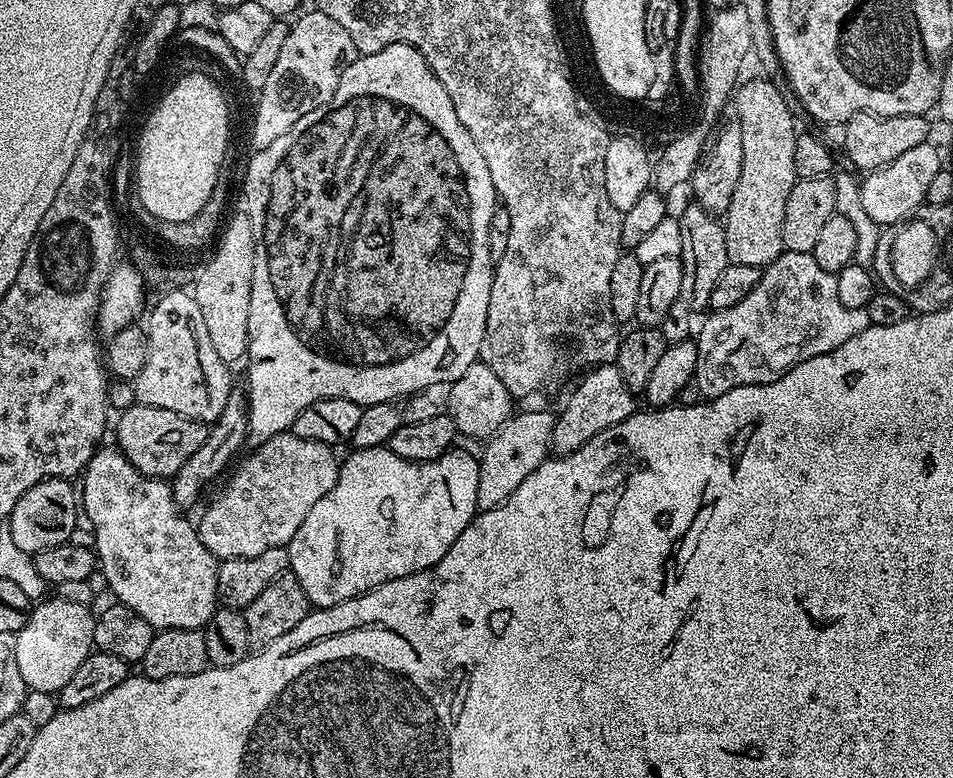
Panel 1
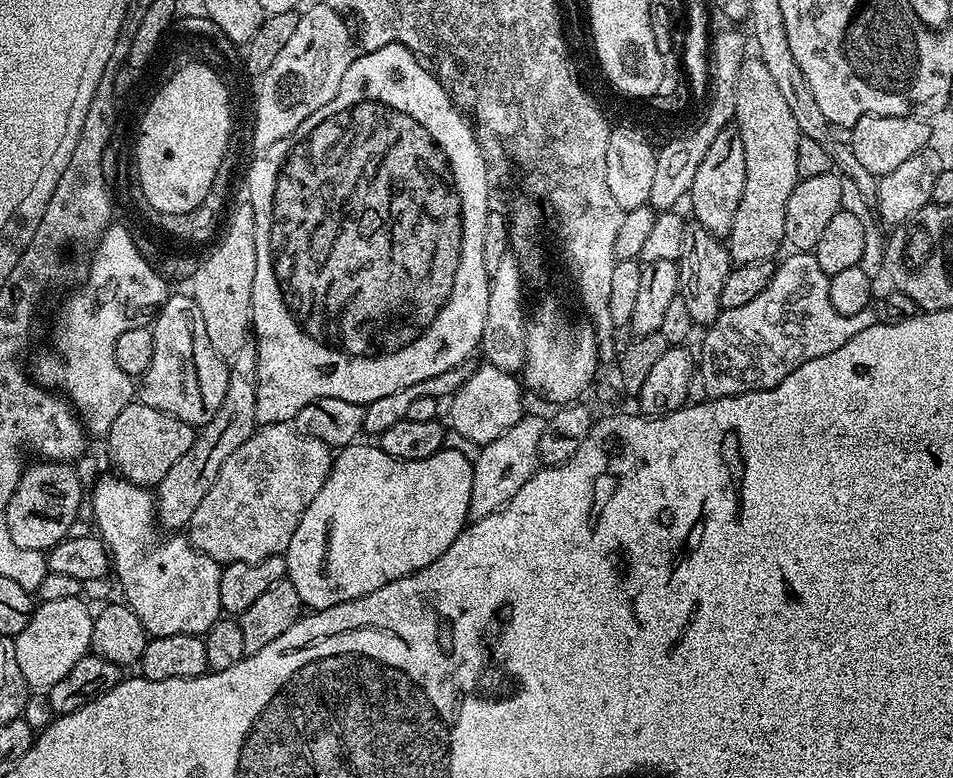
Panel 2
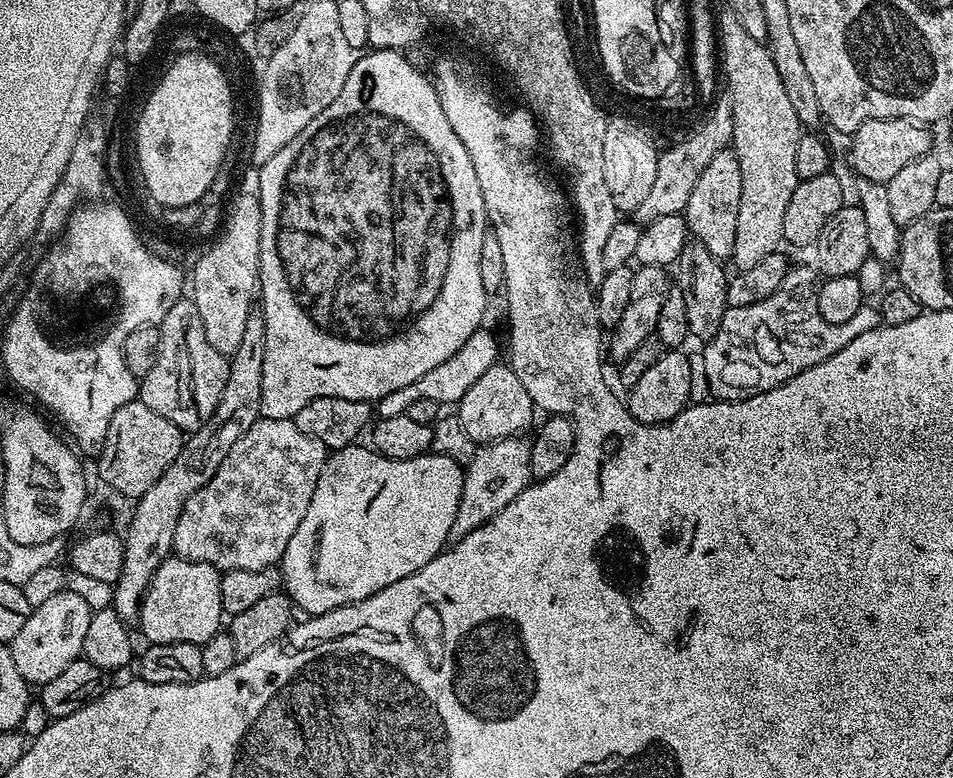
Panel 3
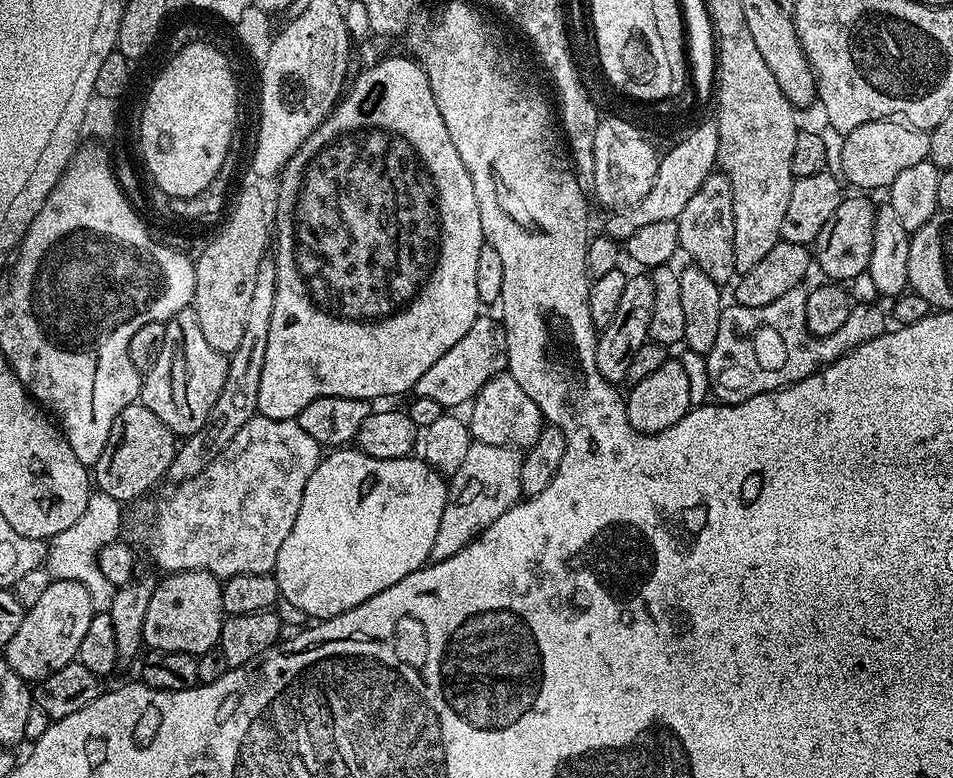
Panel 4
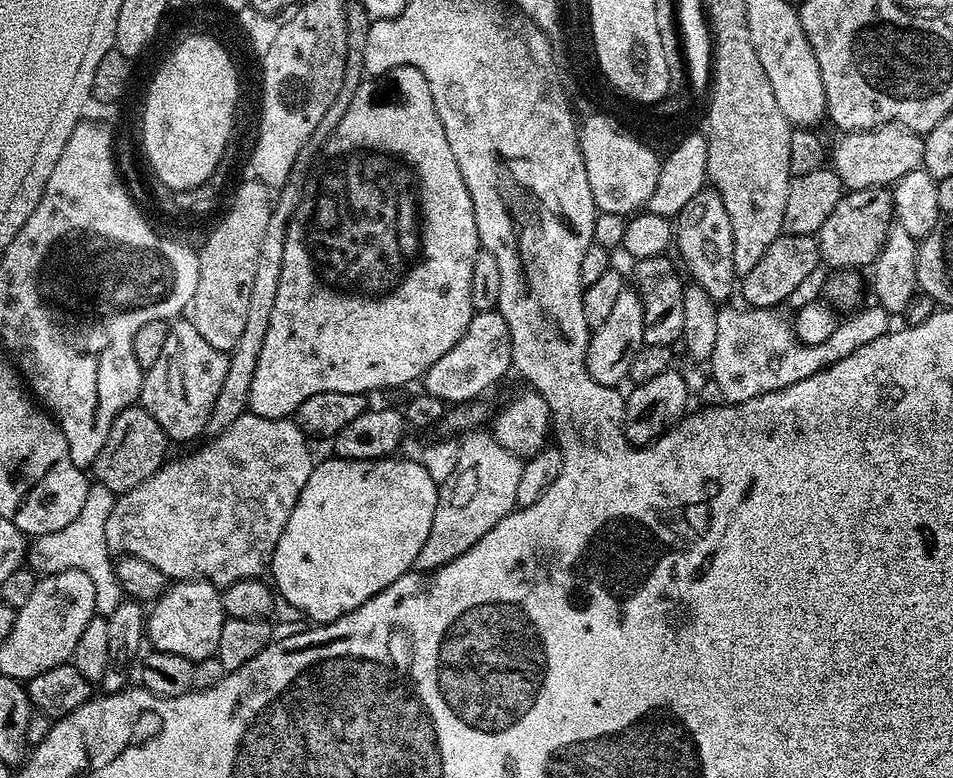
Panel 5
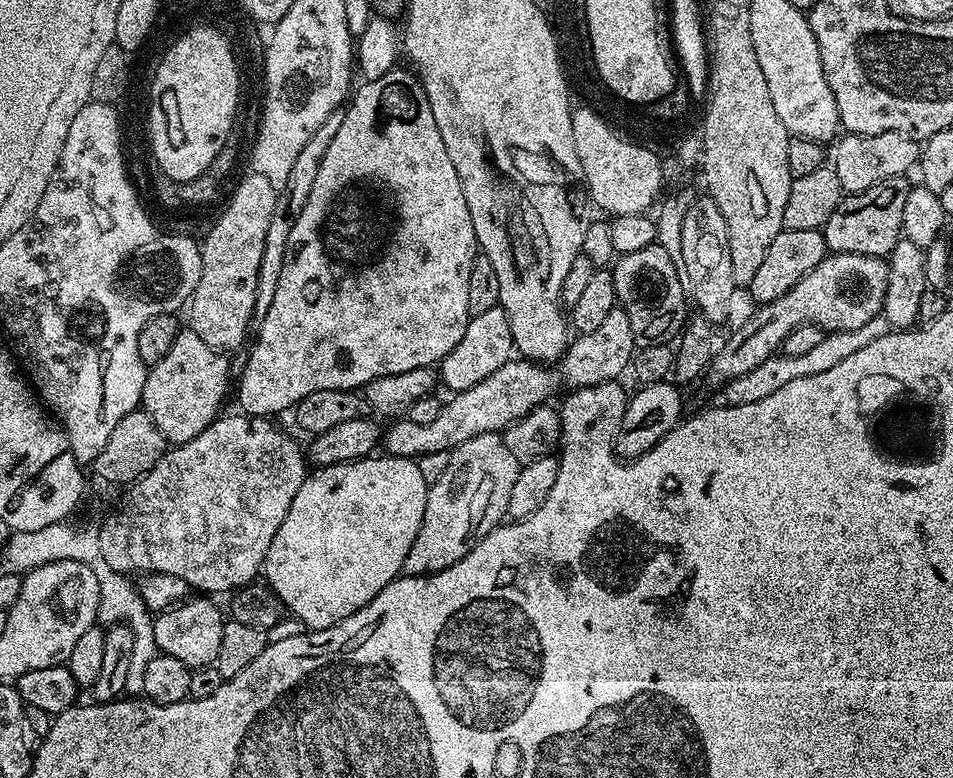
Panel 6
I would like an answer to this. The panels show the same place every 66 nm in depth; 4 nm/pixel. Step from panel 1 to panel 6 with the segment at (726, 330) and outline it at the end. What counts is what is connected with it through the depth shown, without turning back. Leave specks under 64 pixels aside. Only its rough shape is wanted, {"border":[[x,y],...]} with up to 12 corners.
{"border":[[884,315],[824,335],[797,357],[773,354],[723,385],[728,404],[762,402],[822,374],[888,331]]}

